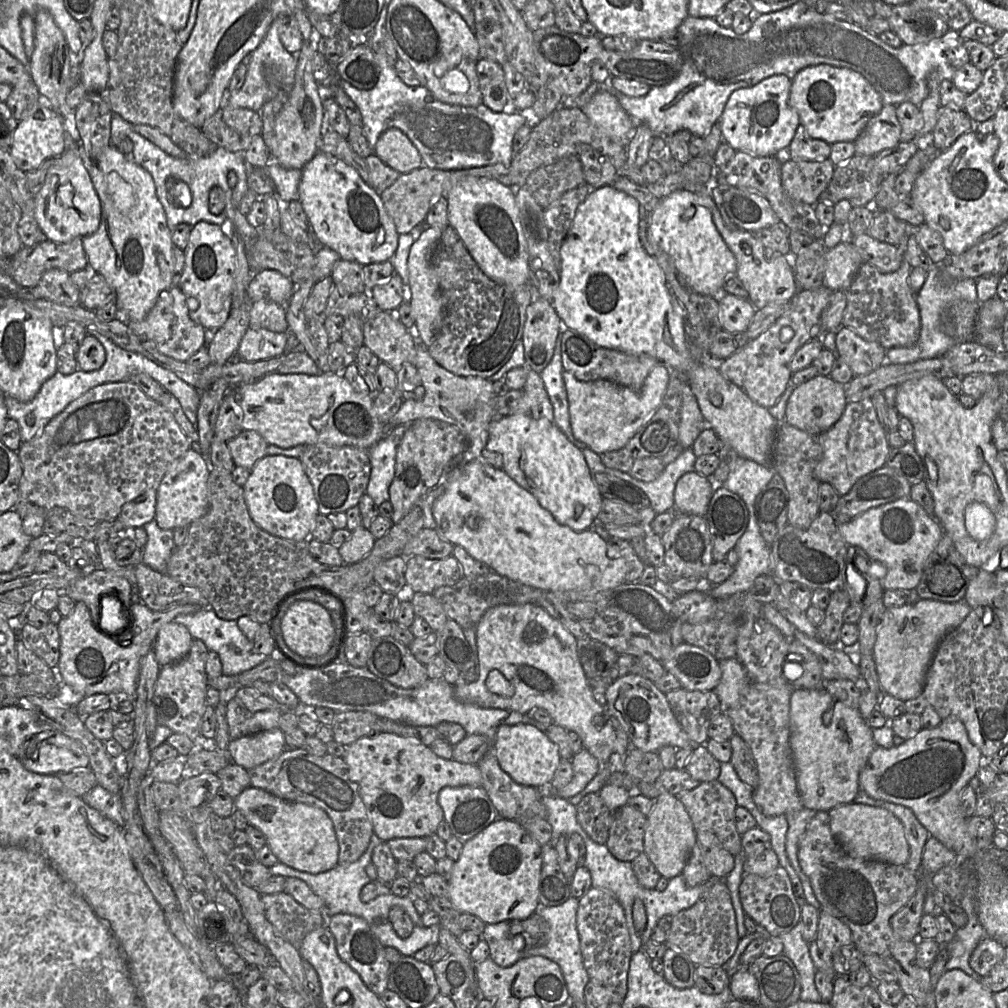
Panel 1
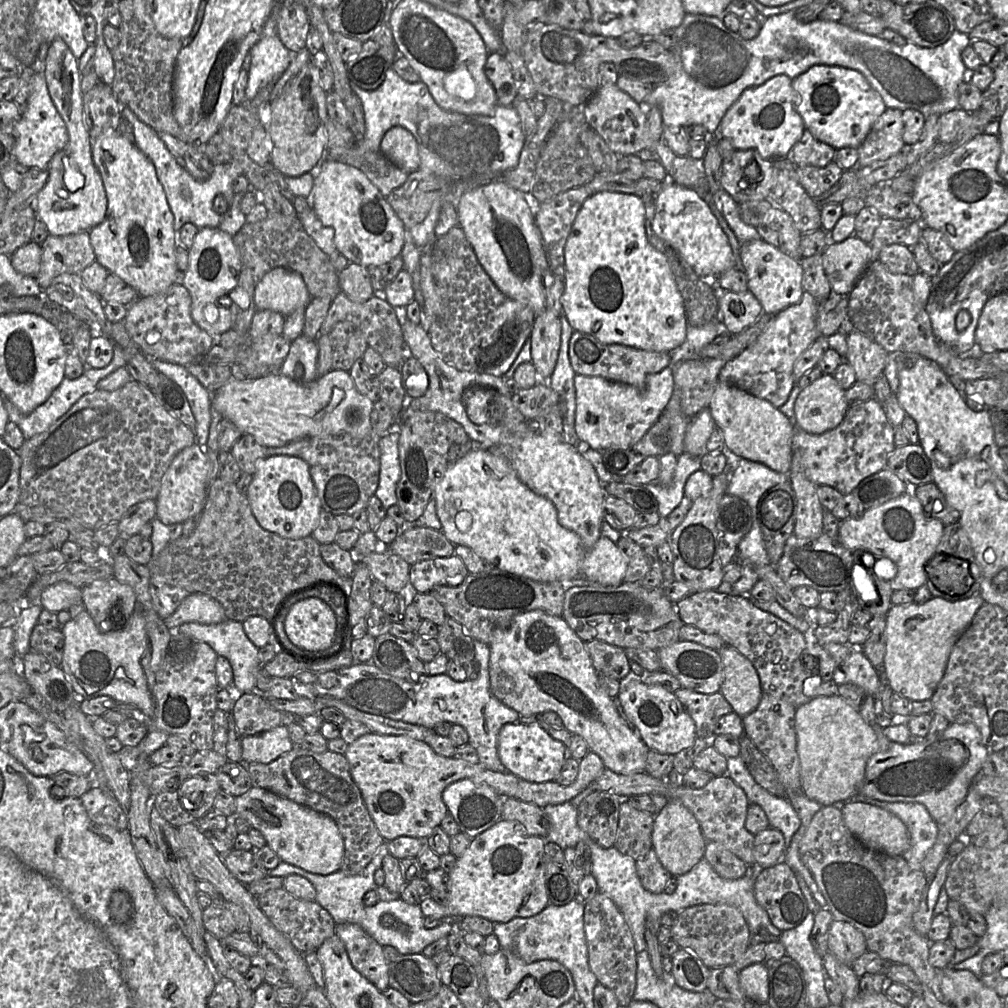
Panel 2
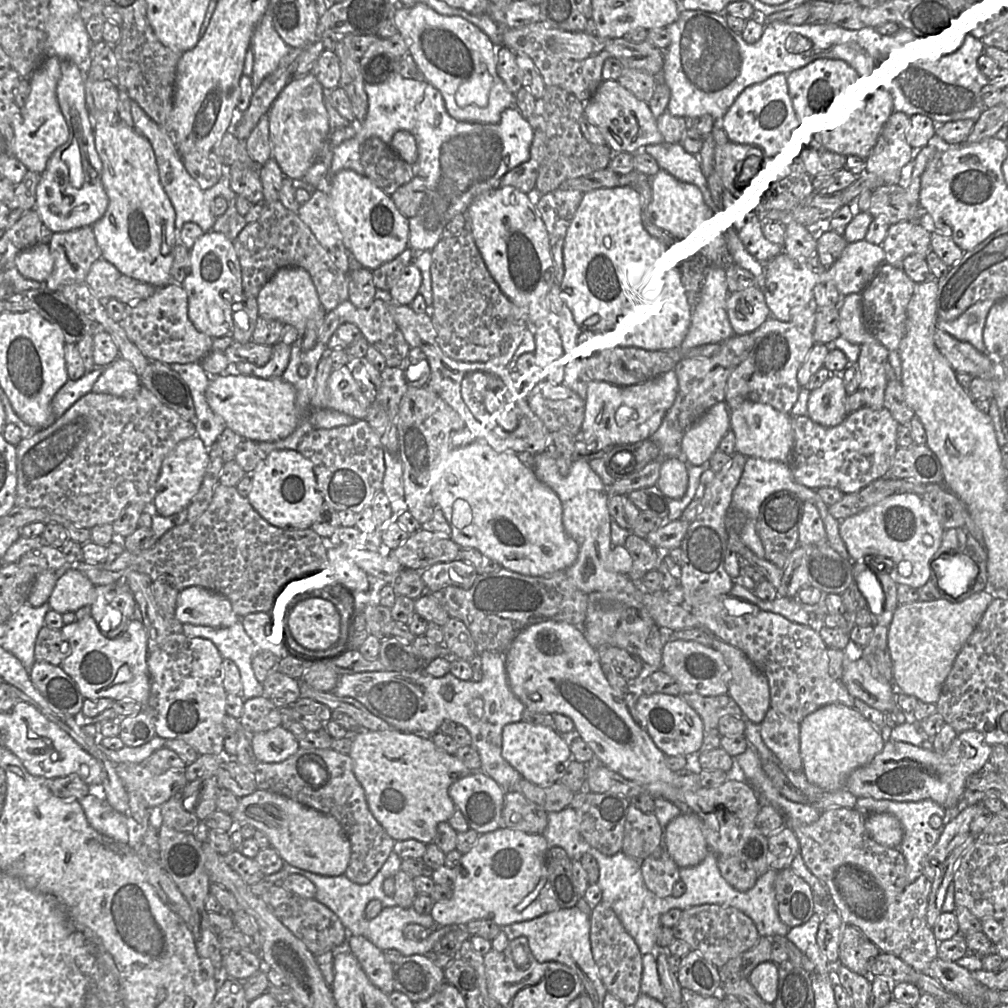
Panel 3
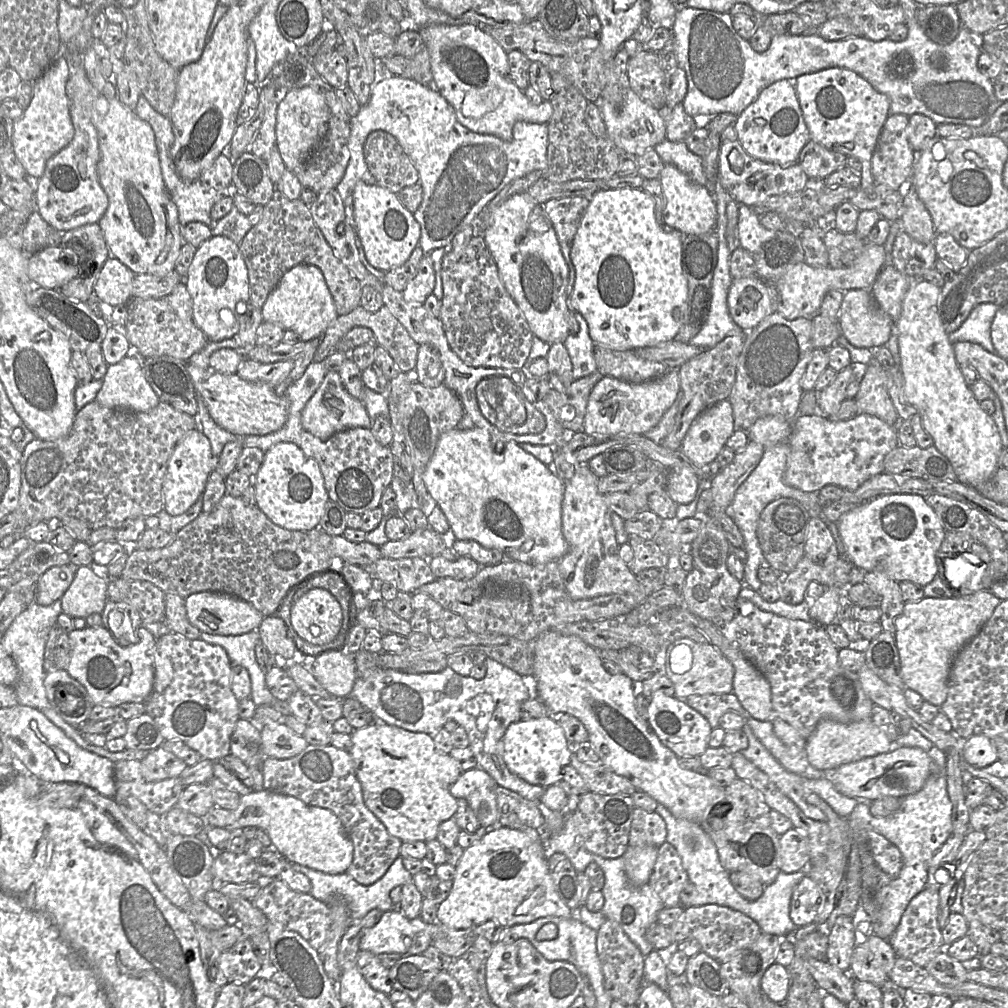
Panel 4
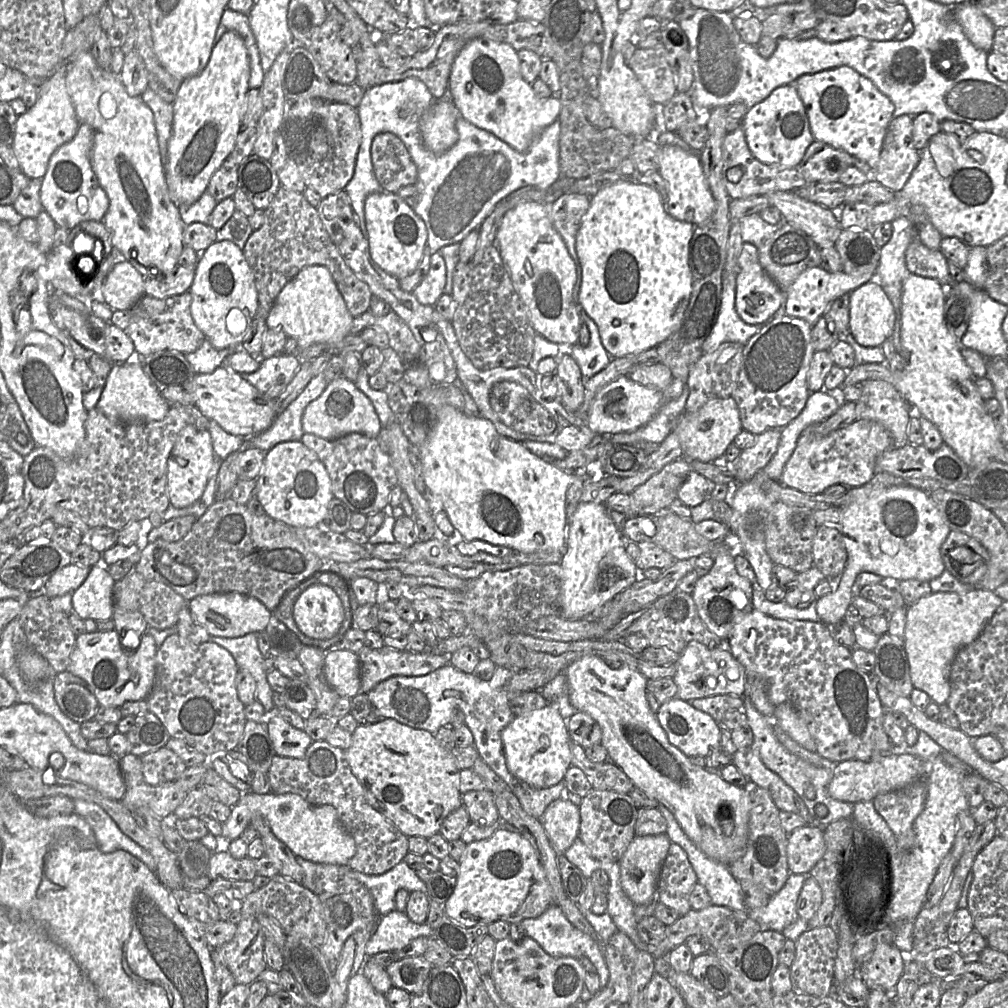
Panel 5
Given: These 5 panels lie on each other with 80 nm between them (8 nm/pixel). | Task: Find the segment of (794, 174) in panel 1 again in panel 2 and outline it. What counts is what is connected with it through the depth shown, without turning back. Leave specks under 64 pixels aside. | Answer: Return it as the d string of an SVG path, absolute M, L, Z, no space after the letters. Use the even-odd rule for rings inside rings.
M834 161L824 167L796 167L798 181L812 199L822 195L835 185L841 178L843 171Z

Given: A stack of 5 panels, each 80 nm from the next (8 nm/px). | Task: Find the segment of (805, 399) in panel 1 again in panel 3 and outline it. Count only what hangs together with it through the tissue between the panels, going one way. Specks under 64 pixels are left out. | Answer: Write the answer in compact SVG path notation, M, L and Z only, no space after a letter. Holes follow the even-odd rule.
M832 373L820 387L810 391L807 415L822 426L836 426L847 416L846 397L842 376Z

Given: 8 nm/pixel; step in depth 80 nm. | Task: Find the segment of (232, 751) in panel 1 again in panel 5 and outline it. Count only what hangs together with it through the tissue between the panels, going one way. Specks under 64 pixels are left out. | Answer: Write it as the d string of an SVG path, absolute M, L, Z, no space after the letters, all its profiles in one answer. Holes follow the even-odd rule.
M277 714L267 716L266 728L278 756L302 758L313 742L305 730L291 726Z

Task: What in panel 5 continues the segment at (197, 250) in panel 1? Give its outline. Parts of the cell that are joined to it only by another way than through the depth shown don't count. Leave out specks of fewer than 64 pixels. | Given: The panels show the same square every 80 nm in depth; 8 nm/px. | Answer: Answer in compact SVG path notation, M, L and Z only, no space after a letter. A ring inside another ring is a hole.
M228 240L212 243L199 255L189 292L192 318L211 345L219 350L241 345L258 309L254 276L243 251Z

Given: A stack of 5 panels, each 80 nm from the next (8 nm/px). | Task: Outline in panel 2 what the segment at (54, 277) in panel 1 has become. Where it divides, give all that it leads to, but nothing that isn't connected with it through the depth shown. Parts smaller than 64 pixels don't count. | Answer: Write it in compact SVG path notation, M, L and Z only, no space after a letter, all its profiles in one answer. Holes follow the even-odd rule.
M64 273L55 277L44 289L49 299L67 308L80 320L88 323L92 337L108 336L110 322L104 312L104 302L90 291L78 274Z

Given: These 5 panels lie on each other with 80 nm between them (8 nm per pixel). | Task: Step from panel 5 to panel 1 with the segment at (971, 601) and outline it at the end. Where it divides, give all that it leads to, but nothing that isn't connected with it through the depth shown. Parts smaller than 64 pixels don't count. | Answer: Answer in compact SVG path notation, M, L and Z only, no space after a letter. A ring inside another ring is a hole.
M921 599L916 603L887 608L873 647L873 660L884 691L902 701L922 695L926 674L942 639L972 611L963 599L955 603Z

